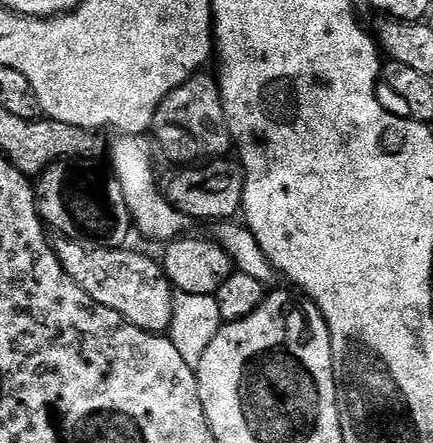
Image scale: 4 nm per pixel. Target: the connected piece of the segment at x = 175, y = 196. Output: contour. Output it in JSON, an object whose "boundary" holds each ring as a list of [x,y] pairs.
{"boundary":[[[223,156],[218,160],[196,165],[194,168],[180,169],[183,171],[173,175],[168,186],[166,183],[167,201],[175,209],[180,210],[183,217],[188,220],[208,218],[211,224],[218,224],[224,220],[234,219],[243,208],[247,172],[243,168],[242,161],[232,158],[231,156]]]}

